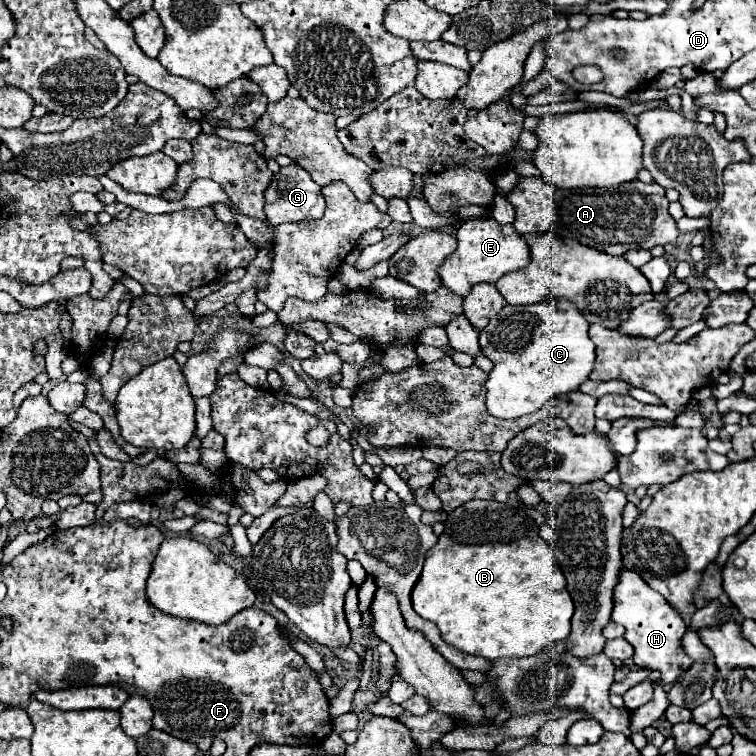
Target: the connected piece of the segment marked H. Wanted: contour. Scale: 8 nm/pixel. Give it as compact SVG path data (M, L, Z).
M628 568L620 570L618 584L614 588L612 620L626 628L624 638L634 646L634 658L632 658L634 664L638 664L642 668L660 670L662 672L660 680L664 684L676 682L680 678L680 674L690 668L692 658L688 658L680 646L680 636L686 632L684 620L634 570L628 570Z

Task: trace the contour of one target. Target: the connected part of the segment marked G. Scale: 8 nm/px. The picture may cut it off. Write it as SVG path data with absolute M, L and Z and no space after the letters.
M294 162L286 168L280 168L280 172L274 174L272 184L264 192L264 198L266 198L266 216L272 226L282 222L302 222L302 220L320 218L326 208L322 188L310 178L310 174L302 166Z

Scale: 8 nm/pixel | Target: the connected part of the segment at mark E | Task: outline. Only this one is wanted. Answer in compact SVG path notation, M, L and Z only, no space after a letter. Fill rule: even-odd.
M494 218L466 220L458 228L456 238L458 238L458 248L454 254L450 254L446 258L446 262L440 266L438 274L442 278L442 284L458 296L466 296L474 284L480 284L480 282L494 284L504 274L522 270L530 262L528 244L522 238L522 234L518 234L512 224L502 226Z

